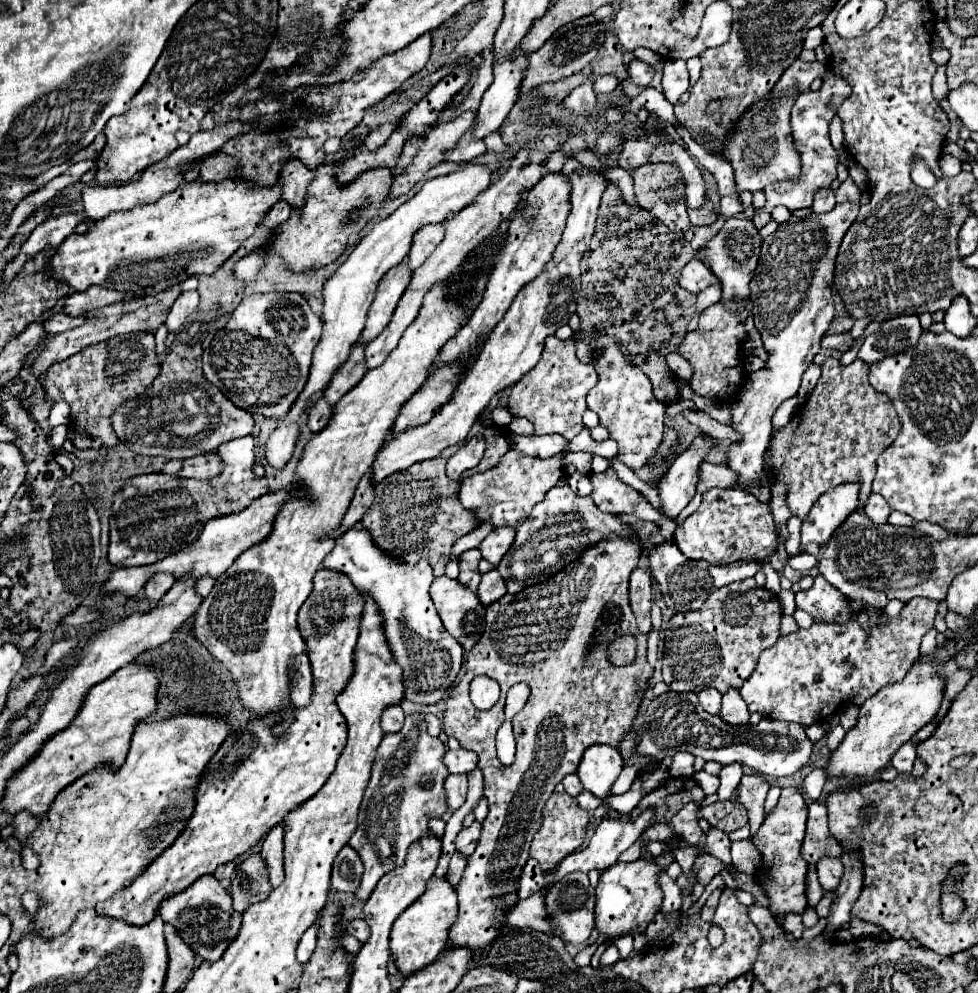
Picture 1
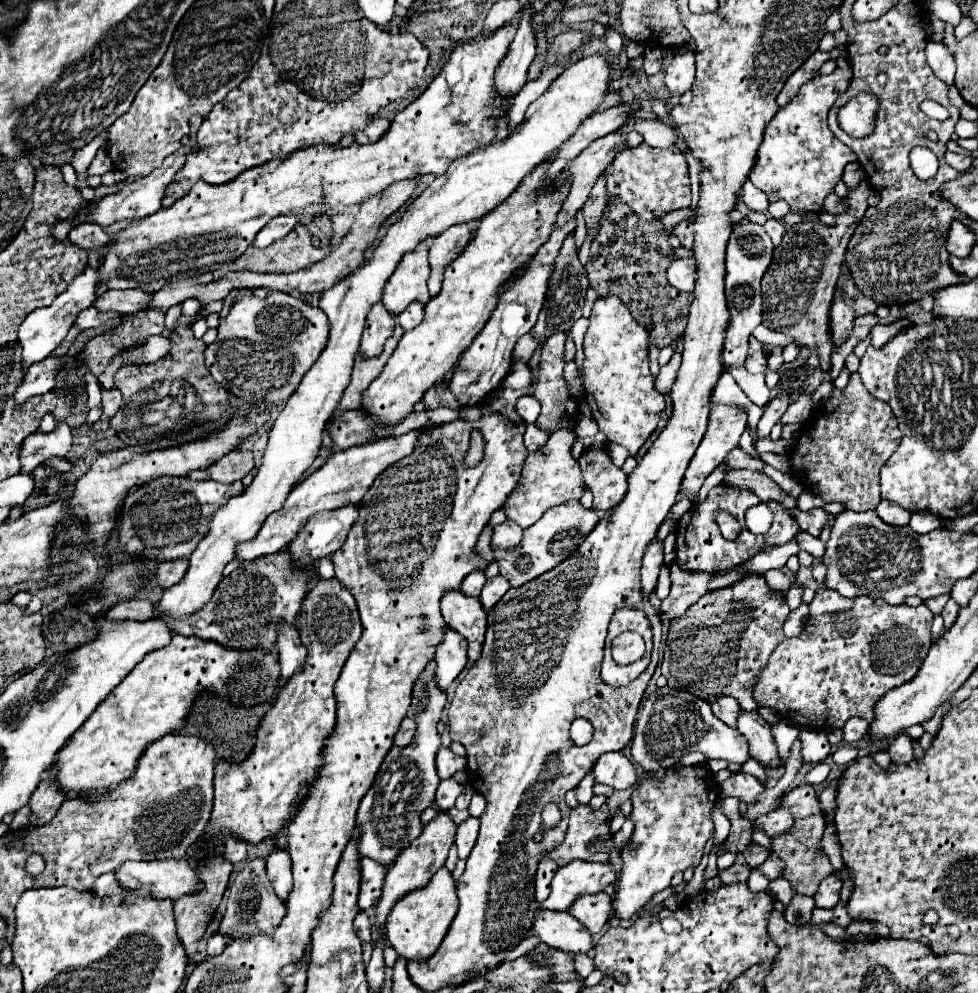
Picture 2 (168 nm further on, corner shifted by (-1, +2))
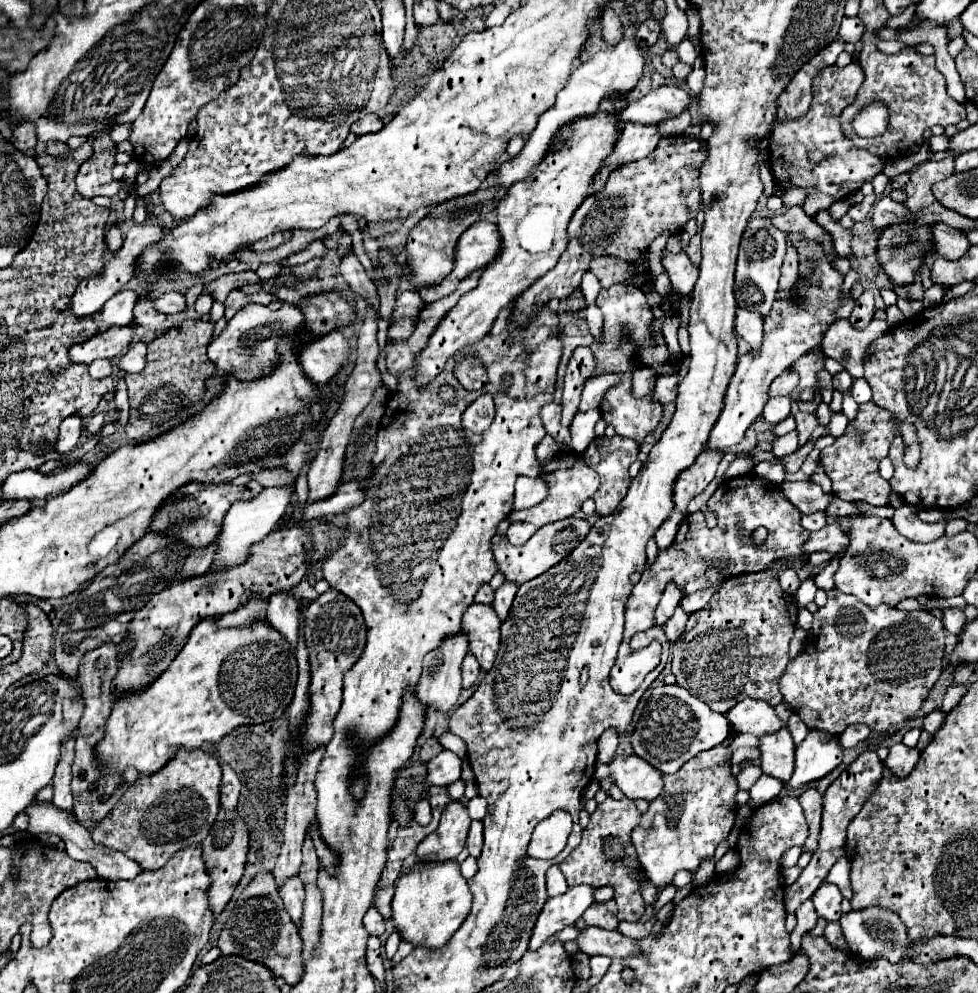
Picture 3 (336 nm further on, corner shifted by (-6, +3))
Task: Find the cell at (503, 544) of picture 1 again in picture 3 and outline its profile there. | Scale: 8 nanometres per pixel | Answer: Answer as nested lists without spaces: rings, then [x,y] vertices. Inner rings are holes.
[[[512,522],[508,532],[506,532],[506,538],[514,544],[514,546],[520,546],[520,544],[526,544],[526,540],[536,532],[534,526],[530,526],[528,522]]]

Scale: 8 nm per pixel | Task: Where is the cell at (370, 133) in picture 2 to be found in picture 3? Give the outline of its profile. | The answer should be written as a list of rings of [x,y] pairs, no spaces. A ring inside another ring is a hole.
[[[366,114],[358,122],[354,122],[352,132],[360,136],[360,134],[366,134],[366,132],[378,132],[382,126],[384,126],[384,122],[378,118],[378,114]]]

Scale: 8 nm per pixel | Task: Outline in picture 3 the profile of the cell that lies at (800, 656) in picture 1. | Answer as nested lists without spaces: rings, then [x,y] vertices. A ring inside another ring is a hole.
[[[836,588],[828,590],[828,602],[814,614],[804,650],[796,658],[790,658],[780,678],[784,702],[790,704],[810,730],[840,734],[848,726],[864,722],[874,732],[890,732],[896,724],[912,718],[920,710],[934,682],[942,674],[944,638],[942,622],[928,610],[902,612],[886,604],[870,608],[858,598],[842,594]]]

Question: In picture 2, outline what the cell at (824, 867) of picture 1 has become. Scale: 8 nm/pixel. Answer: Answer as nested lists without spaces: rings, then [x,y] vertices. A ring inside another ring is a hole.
[[[831,873],[829,877],[825,877],[817,889],[817,895],[813,895],[815,899],[815,907],[825,907],[825,909],[833,909],[839,903],[839,891],[841,891],[841,881],[835,877],[835,873]]]

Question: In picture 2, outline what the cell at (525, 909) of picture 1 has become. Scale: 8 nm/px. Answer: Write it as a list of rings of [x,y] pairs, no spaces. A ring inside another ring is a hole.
[[[537,911],[531,933],[539,935],[549,947],[569,953],[589,953],[595,947],[593,935],[571,913]]]

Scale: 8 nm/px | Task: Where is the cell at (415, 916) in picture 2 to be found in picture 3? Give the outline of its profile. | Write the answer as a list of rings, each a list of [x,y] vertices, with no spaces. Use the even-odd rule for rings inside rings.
[[[456,860],[442,864],[420,864],[402,874],[396,884],[392,900],[392,922],[402,940],[414,944],[414,948],[440,948],[466,920],[470,904],[472,894],[460,874],[460,866],[456,864]]]

